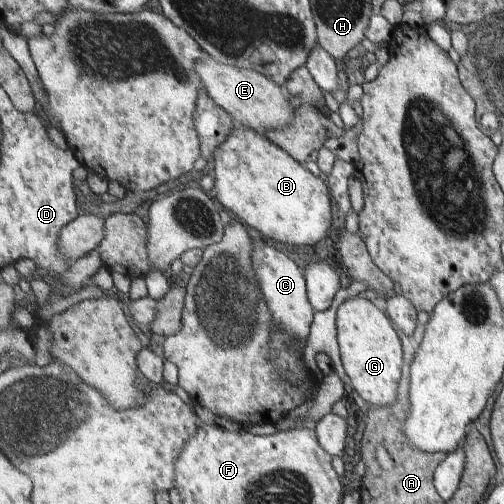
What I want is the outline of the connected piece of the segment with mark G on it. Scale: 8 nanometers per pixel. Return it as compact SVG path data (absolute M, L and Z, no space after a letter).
M354 296L339 307L337 326L342 361L354 390L370 407L384 407L394 403L404 352L401 338L387 314L376 301Z

